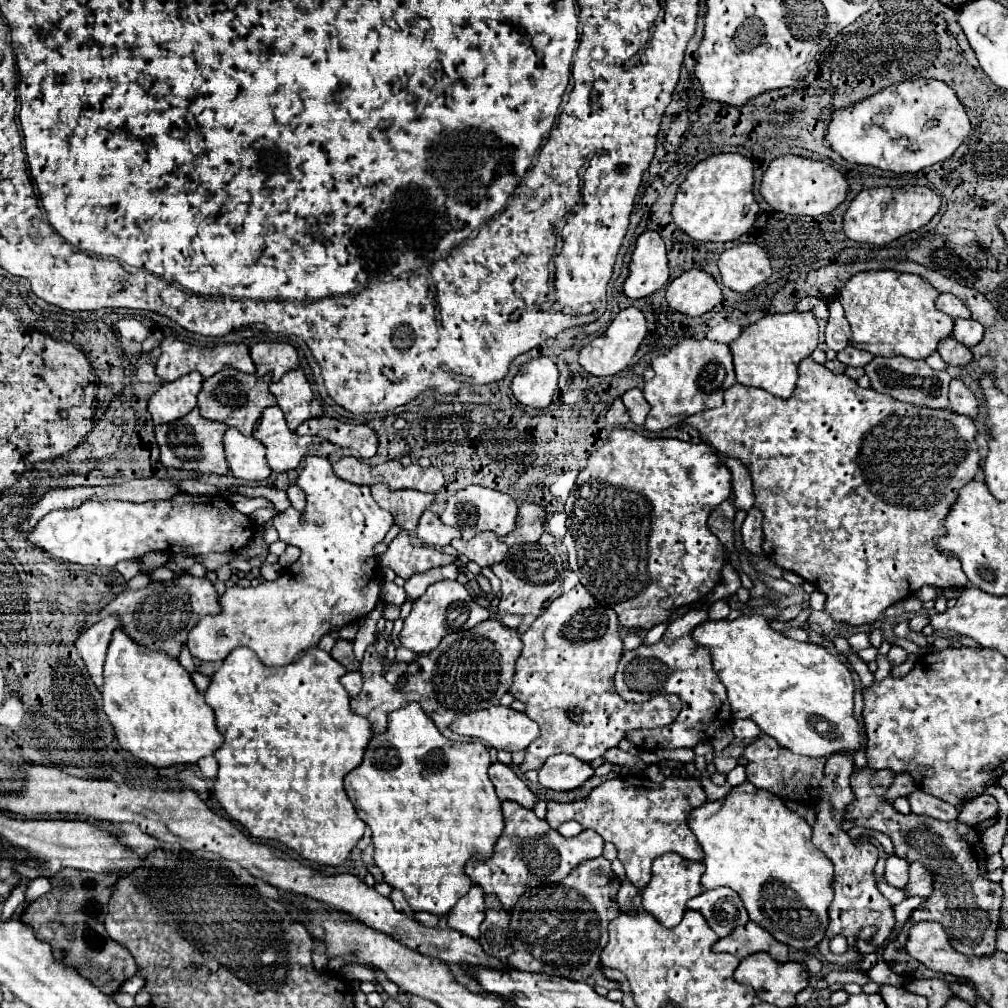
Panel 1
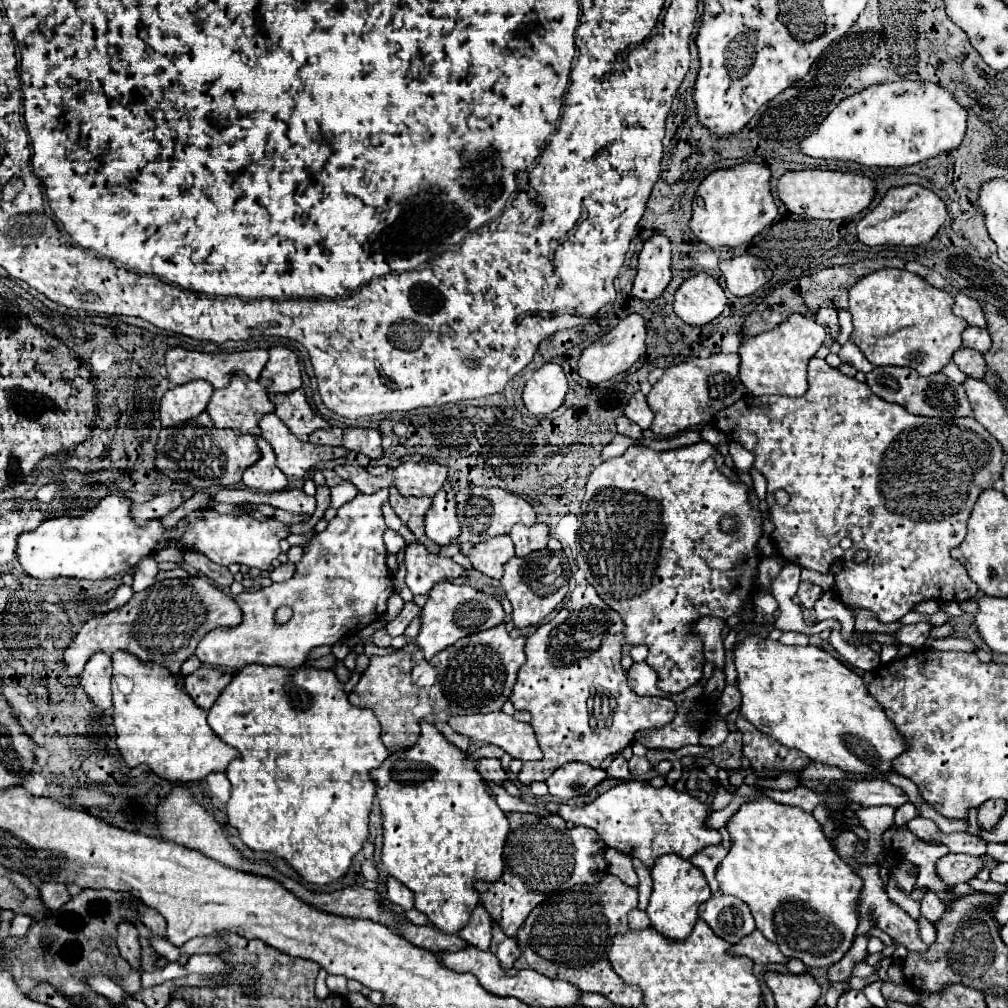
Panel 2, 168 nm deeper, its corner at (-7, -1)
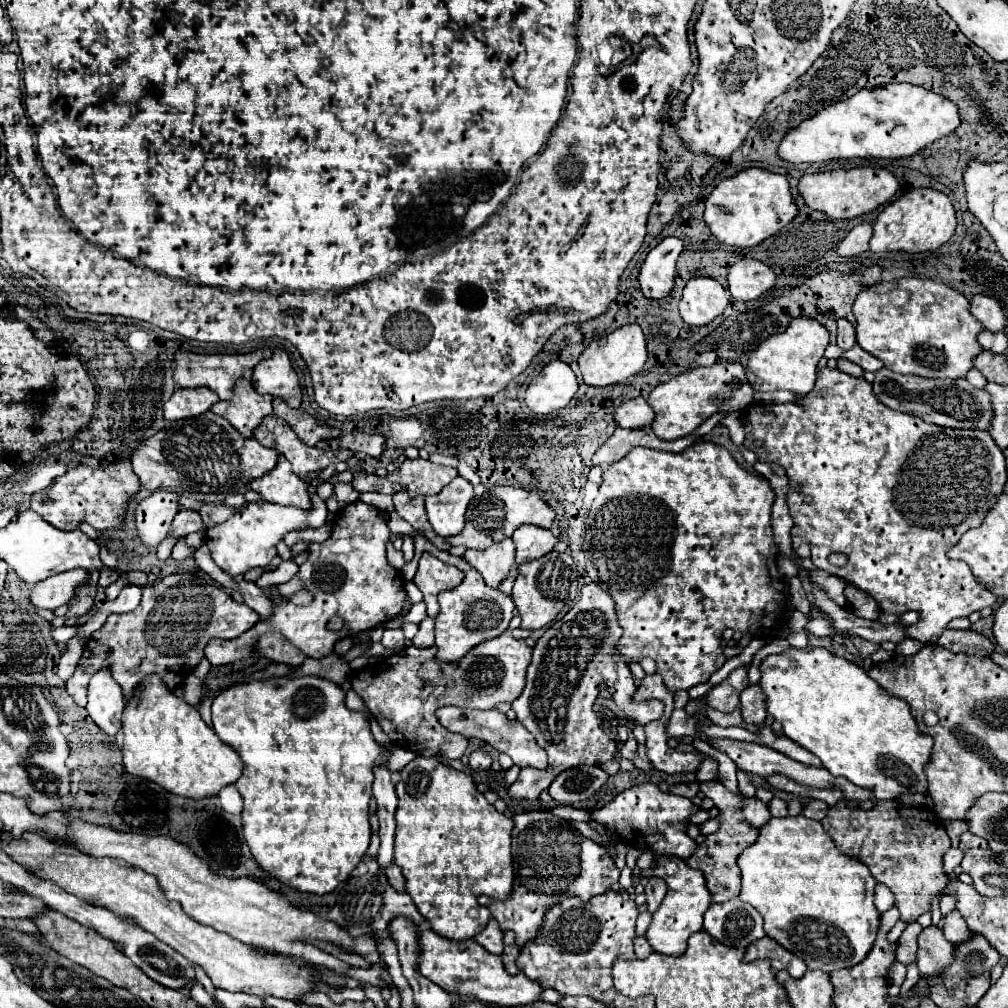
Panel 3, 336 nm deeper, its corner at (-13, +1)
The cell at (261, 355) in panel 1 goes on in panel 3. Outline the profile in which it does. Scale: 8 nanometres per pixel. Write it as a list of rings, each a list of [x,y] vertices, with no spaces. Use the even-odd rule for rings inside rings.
[[[276,348],[268,360],[260,362],[254,370],[252,384],[258,392],[278,396],[286,400],[288,406],[300,408],[302,386],[286,350]]]

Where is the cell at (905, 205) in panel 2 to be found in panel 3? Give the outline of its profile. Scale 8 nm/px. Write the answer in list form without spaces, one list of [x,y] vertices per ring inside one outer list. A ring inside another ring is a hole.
[[[912,188],[900,198],[890,202],[874,222],[874,236],[870,238],[872,252],[902,250],[902,252],[926,252],[946,244],[956,230],[956,210],[950,198],[932,188]]]

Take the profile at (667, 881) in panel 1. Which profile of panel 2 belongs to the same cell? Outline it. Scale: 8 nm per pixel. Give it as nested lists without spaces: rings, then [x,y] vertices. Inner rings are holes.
[[[660,856],[654,862],[652,878],[654,878],[654,890],[652,890],[650,904],[646,908],[650,926],[662,936],[666,936],[668,940],[688,938],[698,920],[698,906],[712,896],[706,878],[688,860],[682,860],[678,856]]]

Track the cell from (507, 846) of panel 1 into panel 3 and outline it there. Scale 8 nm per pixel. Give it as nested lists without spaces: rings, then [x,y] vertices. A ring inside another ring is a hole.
[[[542,810],[514,814],[512,852],[514,866],[520,866],[514,872],[516,876],[512,894],[504,902],[482,894],[478,902],[482,906],[488,906],[492,918],[498,920],[502,930],[512,930],[516,934],[518,946],[524,946],[526,942],[536,938],[540,922],[552,908],[552,904],[558,904],[574,894],[586,902],[592,896],[604,894],[608,888],[612,888],[612,884],[616,884],[620,876],[620,870],[602,844],[584,838],[570,822]]]

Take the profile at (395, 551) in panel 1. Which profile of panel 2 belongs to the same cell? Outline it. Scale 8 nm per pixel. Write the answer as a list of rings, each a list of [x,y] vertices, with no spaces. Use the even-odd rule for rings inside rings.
[[[414,542],[406,546],[406,586],[412,590],[412,594],[428,594],[434,584],[458,578],[464,568],[452,562],[452,558],[442,558],[436,554],[430,554],[422,544]]]

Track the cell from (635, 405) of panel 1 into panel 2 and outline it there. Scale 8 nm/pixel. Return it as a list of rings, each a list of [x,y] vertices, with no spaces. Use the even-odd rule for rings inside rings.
[[[636,392],[630,400],[628,400],[628,404],[626,404],[626,408],[624,408],[624,416],[628,418],[628,420],[632,420],[634,424],[638,424],[640,428],[650,428],[650,424],[652,424],[652,420],[654,420],[654,412],[650,410],[650,406],[648,406],[648,402],[646,402],[646,396],[642,394],[642,392]]]

